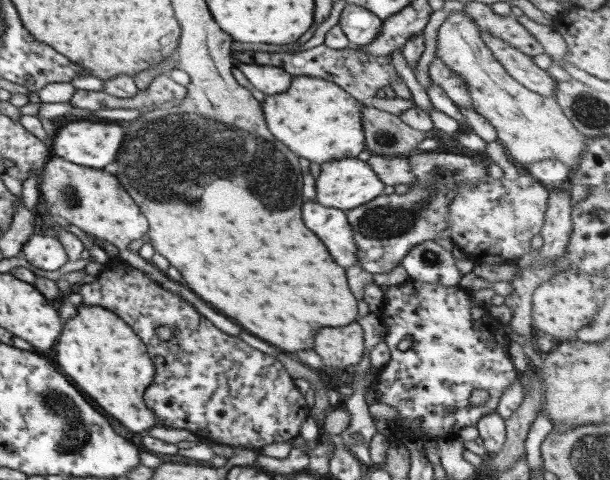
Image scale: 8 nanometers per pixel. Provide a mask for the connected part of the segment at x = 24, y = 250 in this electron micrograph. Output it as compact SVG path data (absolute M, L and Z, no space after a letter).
M38 230L22 245L20 256L40 270L58 270L67 260L60 241L51 231Z

